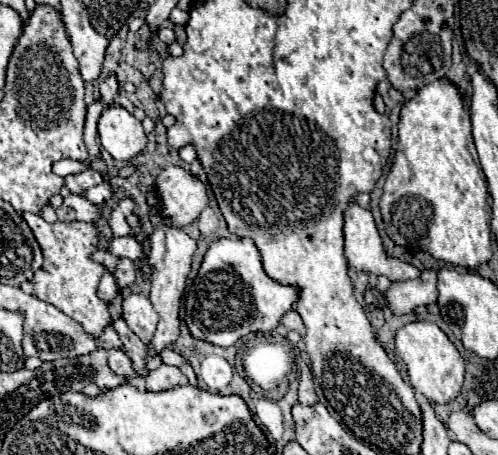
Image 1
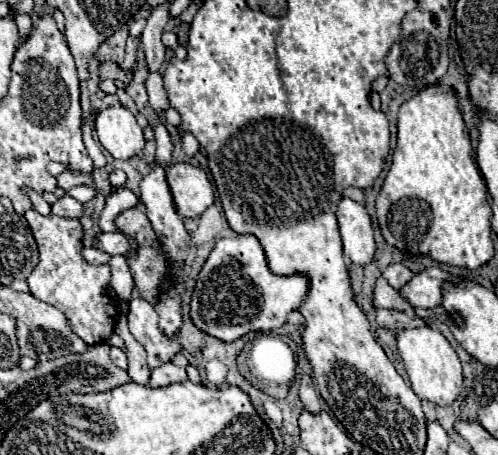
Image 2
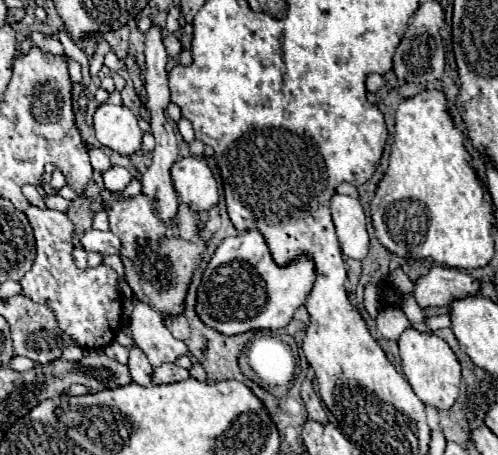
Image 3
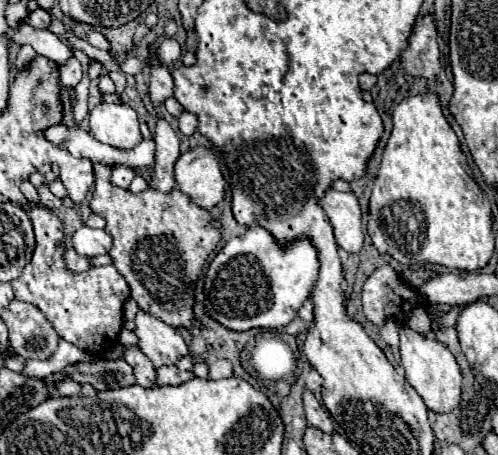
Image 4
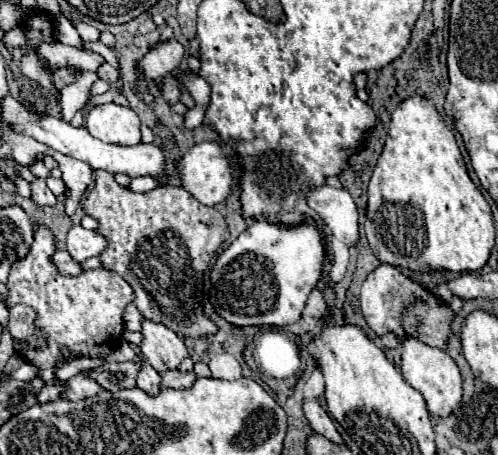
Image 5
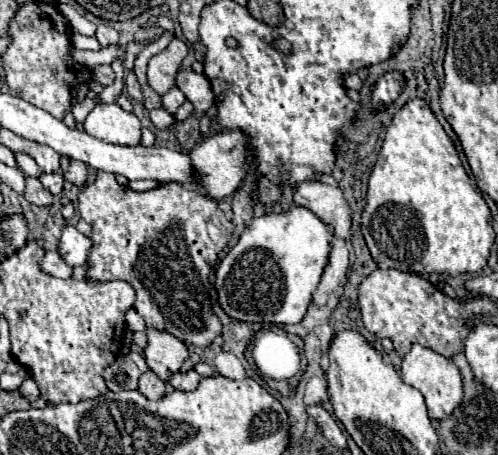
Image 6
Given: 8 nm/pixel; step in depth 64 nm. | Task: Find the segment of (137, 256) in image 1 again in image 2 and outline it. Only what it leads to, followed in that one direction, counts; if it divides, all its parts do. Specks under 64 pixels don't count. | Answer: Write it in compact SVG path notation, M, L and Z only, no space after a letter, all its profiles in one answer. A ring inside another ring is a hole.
M114 232L114 234L100 234L98 236L98 246L102 252L110 254L110 256L116 256L116 254L122 254L122 256L130 256L134 250L134 246L130 244L130 238L122 232Z

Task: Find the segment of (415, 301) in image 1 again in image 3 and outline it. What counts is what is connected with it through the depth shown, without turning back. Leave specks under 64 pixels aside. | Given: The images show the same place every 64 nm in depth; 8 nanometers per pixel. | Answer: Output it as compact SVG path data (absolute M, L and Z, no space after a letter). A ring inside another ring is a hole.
M434 266L426 276L420 276L414 282L414 298L420 308L428 306L446 306L448 300L470 296L480 290L480 282L456 268Z

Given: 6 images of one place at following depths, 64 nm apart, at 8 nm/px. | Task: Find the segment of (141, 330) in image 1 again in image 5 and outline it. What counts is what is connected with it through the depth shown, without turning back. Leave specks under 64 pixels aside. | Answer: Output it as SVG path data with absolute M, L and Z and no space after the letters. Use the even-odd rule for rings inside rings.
M142 320L142 358L154 366L156 372L168 368L178 368L178 364L188 356L184 340L164 324Z

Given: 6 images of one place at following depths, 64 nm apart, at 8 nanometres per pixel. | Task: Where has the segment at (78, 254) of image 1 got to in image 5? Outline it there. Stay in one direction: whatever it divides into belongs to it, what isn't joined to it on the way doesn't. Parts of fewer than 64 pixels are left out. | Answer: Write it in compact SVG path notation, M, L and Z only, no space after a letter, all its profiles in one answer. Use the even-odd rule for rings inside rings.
M36 224L34 232L34 244L24 260L20 264L12 264L12 276L8 278L8 306L12 304L28 304L36 310L36 326L40 328L40 334L46 336L48 346L46 350L28 350L24 344L16 344L14 348L28 360L40 366L40 376L46 384L54 382L56 372L56 360L60 356L60 350L66 346L74 352L74 356L82 358L104 358L110 356L120 344L120 336L124 332L124 320L122 312L128 302L134 300L134 292L130 284L120 280L108 280L108 269L96 268L86 270L80 276L64 276L58 272L58 268L52 262L52 256L56 252L54 234L44 226Z

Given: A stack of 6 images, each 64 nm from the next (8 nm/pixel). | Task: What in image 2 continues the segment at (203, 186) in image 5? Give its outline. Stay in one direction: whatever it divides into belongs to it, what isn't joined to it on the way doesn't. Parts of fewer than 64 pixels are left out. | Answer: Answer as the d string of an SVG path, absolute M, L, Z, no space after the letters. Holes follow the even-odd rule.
M172 164L166 168L166 182L174 198L174 208L182 218L198 218L214 204L212 184L198 166Z

